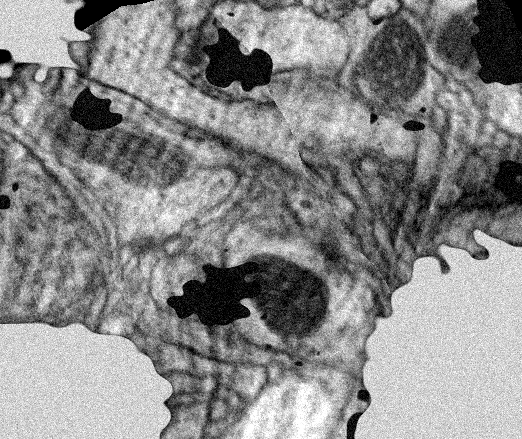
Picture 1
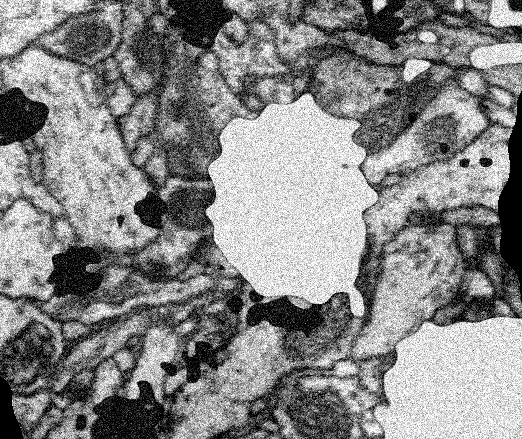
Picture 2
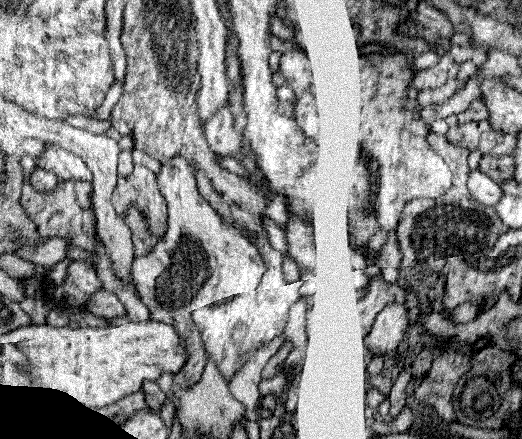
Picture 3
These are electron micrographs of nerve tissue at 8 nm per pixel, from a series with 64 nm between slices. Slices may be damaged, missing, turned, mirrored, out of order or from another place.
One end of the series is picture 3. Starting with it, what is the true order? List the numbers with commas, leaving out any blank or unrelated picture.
3, 1, 2

